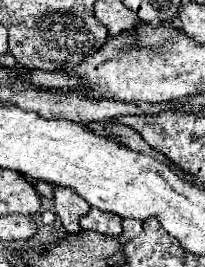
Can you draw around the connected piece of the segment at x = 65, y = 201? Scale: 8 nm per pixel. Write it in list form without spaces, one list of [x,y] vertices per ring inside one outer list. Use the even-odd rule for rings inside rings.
[[[54,188],[54,206],[56,214],[62,220],[62,226],[68,234],[80,234],[82,228],[78,224],[80,216],[88,214],[88,204],[76,196],[76,192],[68,192],[68,188]]]

